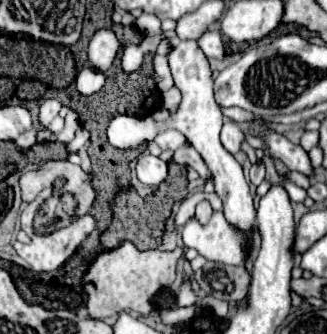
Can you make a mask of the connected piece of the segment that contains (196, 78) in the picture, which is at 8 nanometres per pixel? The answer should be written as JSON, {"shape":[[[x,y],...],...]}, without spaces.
{"shape":[[[180,41],[180,45],[170,51],[168,61],[170,61],[174,85],[181,91],[182,101],[178,113],[172,115],[162,125],[158,125],[156,129],[172,127],[172,129],[178,129],[186,135],[186,139],[204,157],[208,169],[212,171],[216,193],[224,201],[226,219],[232,225],[236,225],[238,229],[248,231],[256,225],[254,197],[250,195],[250,185],[244,177],[244,171],[242,171],[240,163],[220,143],[220,129],[222,129],[222,123],[224,123],[224,115],[222,115],[220,105],[214,101],[214,77],[212,77],[208,57],[202,53],[202,49],[198,47],[196,41]]]}

